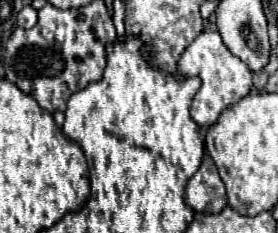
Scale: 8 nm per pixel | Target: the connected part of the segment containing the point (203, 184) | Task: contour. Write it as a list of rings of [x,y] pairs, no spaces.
[[[204,151],[200,169],[188,181],[184,199],[186,205],[198,213],[220,213],[228,205],[224,183],[208,151]]]

